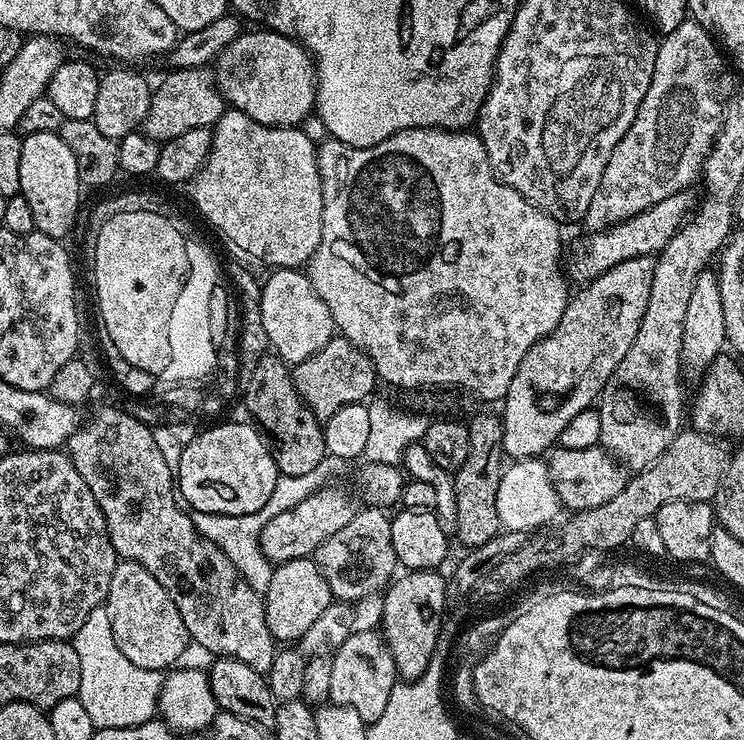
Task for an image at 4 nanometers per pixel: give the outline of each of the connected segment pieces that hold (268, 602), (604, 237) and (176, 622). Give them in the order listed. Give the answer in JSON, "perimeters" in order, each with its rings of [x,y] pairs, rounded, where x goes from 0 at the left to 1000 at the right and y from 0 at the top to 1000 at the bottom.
{"perimeters":[[[[407,751],[399,757],[375,758],[366,769],[363,792],[352,803],[358,824],[358,846],[363,846],[363,857],[374,868],[401,868],[411,851],[417,851],[423,838],[448,814],[444,792],[438,792],[438,781],[433,781],[430,766],[423,755]]],[[[921,257],[901,268],[890,268],[890,273],[863,284],[863,289],[855,289],[852,295],[841,300],[828,303],[824,308],[812,308],[808,314],[794,315],[796,326],[792,330],[777,331],[770,338],[769,347],[766,347],[767,341],[762,347],[762,377],[769,381],[776,378],[776,385],[784,386],[809,370],[815,370],[815,365],[831,359],[833,354],[859,346],[880,347],[895,332],[895,327],[906,322],[910,308],[925,296],[931,285],[933,265],[930,270],[930,262],[929,258]]],[[[161,757],[157,761],[153,781],[148,781],[142,820],[148,830],[148,851],[153,851],[153,868],[159,868],[159,878],[164,878],[164,884],[169,884],[169,889],[175,889],[180,900],[220,908],[238,896],[235,892],[246,884],[247,874],[254,874],[253,853],[245,841],[245,830],[239,830],[239,819],[234,819],[228,803],[218,797],[212,781],[207,781],[207,776],[202,776],[202,770],[196,770],[185,759]]]]}

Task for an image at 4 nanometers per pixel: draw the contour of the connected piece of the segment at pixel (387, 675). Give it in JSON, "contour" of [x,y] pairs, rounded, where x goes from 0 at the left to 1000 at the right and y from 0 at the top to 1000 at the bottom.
{"contour":[[[509,853],[474,857],[445,884],[449,901],[444,920],[445,950],[470,954],[481,970],[499,976],[513,970],[519,949],[524,949],[524,932],[535,923],[530,892],[522,881],[515,858]]]}

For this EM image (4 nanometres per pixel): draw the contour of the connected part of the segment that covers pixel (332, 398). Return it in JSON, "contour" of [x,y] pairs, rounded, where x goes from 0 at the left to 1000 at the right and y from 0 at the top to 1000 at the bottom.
{"contour":[[[456,451],[448,453],[446,459],[427,473],[427,478],[391,493],[390,501],[401,532],[431,570],[449,565],[450,557],[460,554],[460,549],[483,546],[499,536],[508,520],[503,489],[497,489],[491,476]]]}

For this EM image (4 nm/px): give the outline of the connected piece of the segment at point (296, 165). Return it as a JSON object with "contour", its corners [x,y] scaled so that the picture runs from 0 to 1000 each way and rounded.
{"contour":[[[308,145],[293,159],[293,165],[285,173],[285,196],[277,219],[269,226],[269,232],[255,246],[258,254],[258,276],[274,291],[274,297],[285,308],[292,308],[309,328],[316,339],[329,339],[341,349],[349,349],[352,354],[364,358],[367,364],[395,362],[407,364],[414,350],[427,338],[427,327],[433,322],[433,289],[435,288],[435,269],[433,268],[433,246],[427,230],[427,214],[425,212],[426,196],[417,186],[411,186],[407,172],[370,173],[368,170],[352,170],[352,165],[341,165],[331,154],[320,147]]]}

